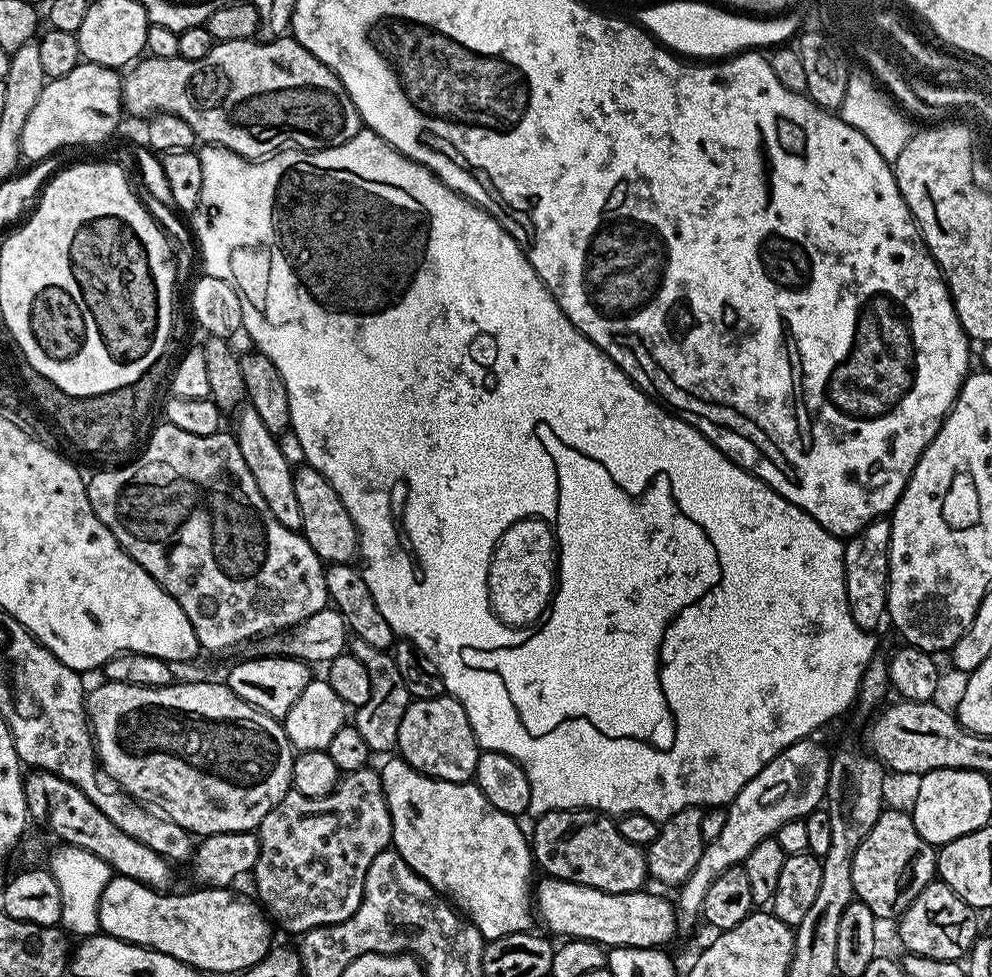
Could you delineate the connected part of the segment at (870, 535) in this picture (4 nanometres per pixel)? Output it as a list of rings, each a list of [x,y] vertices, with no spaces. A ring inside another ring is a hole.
[[[891,519],[872,520],[857,532],[847,537],[844,544],[844,577],[846,578],[846,598],[854,622],[864,632],[875,633],[880,623],[885,623],[888,610],[888,575],[890,558],[888,547],[892,537]]]

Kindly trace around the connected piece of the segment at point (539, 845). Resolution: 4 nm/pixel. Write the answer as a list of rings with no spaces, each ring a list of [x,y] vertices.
[[[574,808],[571,810],[565,810],[563,812],[548,812],[546,815],[539,817],[535,821],[536,825],[533,826],[532,832],[530,828],[530,843],[532,845],[532,854],[537,865],[540,864],[545,868],[549,877],[558,880],[569,880],[575,884],[581,884],[582,886],[594,886],[598,890],[606,890],[610,894],[626,894],[627,892],[638,892],[645,887],[644,879],[649,879],[648,872],[648,858],[645,849],[639,844],[627,841],[622,836],[617,828],[617,821],[613,817],[603,812],[593,812],[590,808]]]

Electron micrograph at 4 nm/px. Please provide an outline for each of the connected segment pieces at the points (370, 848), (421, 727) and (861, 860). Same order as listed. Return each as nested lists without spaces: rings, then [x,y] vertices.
[[[369,766],[341,775],[333,792],[318,798],[310,798],[295,790],[288,791],[270,814],[262,818],[258,835],[258,860],[250,876],[256,879],[255,899],[271,921],[294,936],[326,925],[341,924],[352,917],[362,902],[370,862],[374,862],[378,854],[389,851],[392,842],[392,819],[379,771]]]
[[[447,694],[438,698],[413,700],[406,714],[402,714],[402,726],[398,726],[396,743],[399,759],[404,760],[414,770],[430,778],[446,782],[469,783],[475,777],[476,763],[481,747],[474,738],[470,718],[456,699]]]
[[[907,811],[881,812],[878,822],[874,822],[870,834],[866,834],[862,846],[858,846],[854,854],[855,899],[870,906],[877,921],[899,921],[910,902],[914,902],[914,898],[918,898],[918,894],[922,894],[922,890],[937,875],[937,855],[937,849],[927,844],[922,834],[918,834]]]

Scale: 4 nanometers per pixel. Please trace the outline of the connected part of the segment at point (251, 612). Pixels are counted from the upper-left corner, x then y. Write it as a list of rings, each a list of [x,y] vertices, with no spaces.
[[[160,422],[160,425],[152,432],[152,437],[148,440],[148,449],[137,458],[133,464],[128,464],[125,468],[116,468],[113,472],[96,472],[86,484],[90,506],[94,514],[98,514],[100,521],[107,526],[110,534],[118,538],[118,542],[182,606],[186,618],[190,618],[190,626],[194,626],[194,634],[198,638],[201,649],[208,652],[224,652],[227,648],[236,648],[239,644],[255,641],[268,633],[283,632],[291,630],[295,626],[306,621],[316,611],[329,607],[328,591],[326,590],[326,578],[324,573],[326,565],[323,560],[314,554],[310,542],[300,533],[282,526],[274,514],[270,514],[270,506],[266,506],[266,498],[258,494],[258,486],[254,482],[254,474],[250,474],[250,466],[246,466],[246,458],[242,458],[242,450],[238,450],[238,442],[231,431],[221,430],[214,434],[199,436],[198,434],[186,434],[186,430],[178,430],[178,426],[167,422]]]

